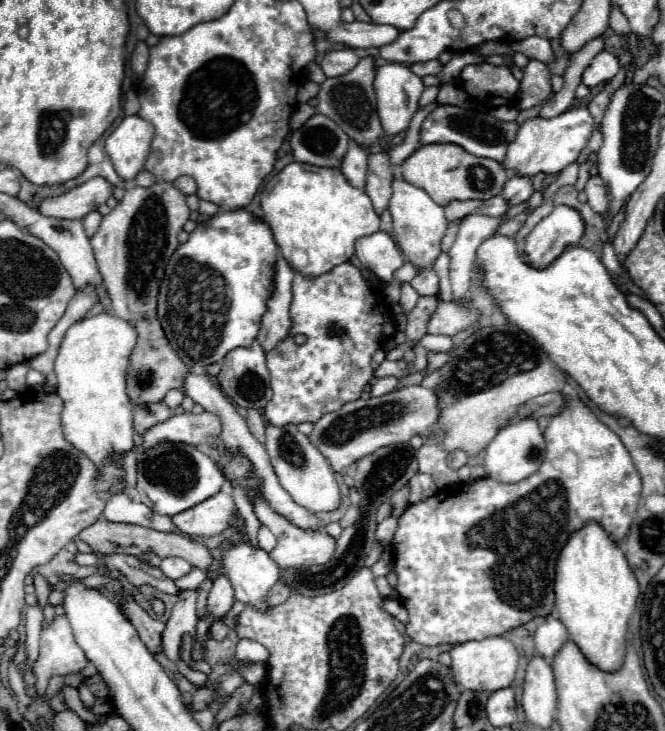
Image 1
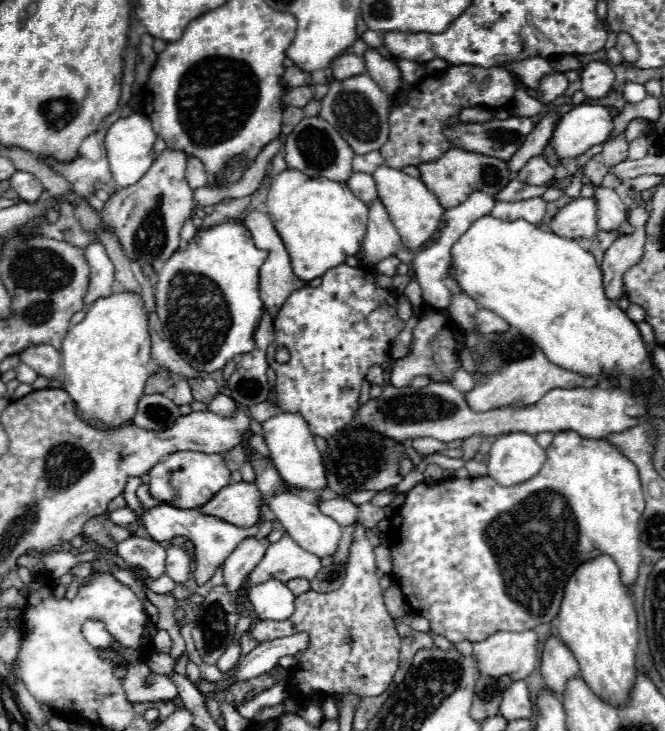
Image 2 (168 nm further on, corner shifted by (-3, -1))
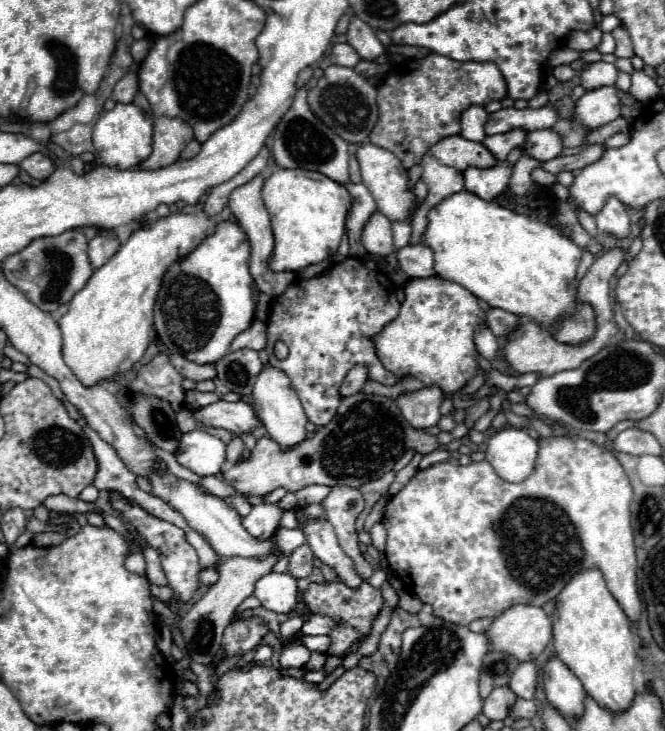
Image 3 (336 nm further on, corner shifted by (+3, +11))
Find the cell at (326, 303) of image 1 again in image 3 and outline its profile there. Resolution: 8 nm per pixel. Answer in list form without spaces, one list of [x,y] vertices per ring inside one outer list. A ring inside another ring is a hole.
[[[346,258],[310,280],[296,280],[274,300],[268,318],[266,344],[270,364],[288,372],[310,422],[324,426],[332,420],[340,404],[338,388],[356,364],[366,366],[368,378],[374,382],[398,382],[396,376],[380,364],[372,348],[372,336],[380,332],[384,324],[392,322],[398,316],[398,310],[400,302],[396,300],[394,284],[388,274],[382,274],[380,270],[374,270],[374,274],[368,272],[358,258]],[[278,340],[288,346],[286,360],[278,360],[272,352]]]

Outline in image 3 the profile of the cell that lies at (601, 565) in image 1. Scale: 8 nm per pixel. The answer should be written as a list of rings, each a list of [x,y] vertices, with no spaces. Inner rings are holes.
[[[600,570],[580,572],[564,586],[560,596],[556,596],[552,622],[556,656],[582,682],[586,694],[614,714],[628,710],[636,696],[632,674],[638,662],[638,638],[620,604],[608,592]]]

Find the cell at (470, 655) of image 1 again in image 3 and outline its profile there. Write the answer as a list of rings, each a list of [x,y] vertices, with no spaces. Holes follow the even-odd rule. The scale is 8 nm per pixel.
[[[516,604],[516,606],[510,606],[506,612],[502,612],[494,620],[494,624],[486,630],[486,634],[490,638],[492,650],[508,652],[516,656],[520,662],[526,662],[526,660],[536,660],[552,640],[552,622],[550,622],[550,616],[540,606]]]

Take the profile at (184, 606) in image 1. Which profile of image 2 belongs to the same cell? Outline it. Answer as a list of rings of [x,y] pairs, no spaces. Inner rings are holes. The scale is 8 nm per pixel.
[[[130,478],[126,488],[124,488],[124,500],[126,500],[126,506],[136,514],[136,520],[138,524],[142,524],[146,528],[146,532],[158,542],[170,541],[177,536],[186,536],[192,544],[194,544],[194,562],[196,562],[196,568],[192,572],[192,578],[198,586],[206,584],[214,572],[218,570],[218,566],[228,558],[228,554],[248,536],[252,536],[256,530],[258,530],[258,524],[252,526],[252,528],[238,528],[238,526],[232,526],[232,524],[226,524],[224,520],[218,520],[218,518],[212,518],[212,516],[202,516],[200,508],[192,508],[192,510],[180,510],[180,508],[174,508],[170,504],[160,504],[156,508],[150,508],[150,510],[144,510],[140,500],[136,498],[136,488],[142,484],[140,478]]]

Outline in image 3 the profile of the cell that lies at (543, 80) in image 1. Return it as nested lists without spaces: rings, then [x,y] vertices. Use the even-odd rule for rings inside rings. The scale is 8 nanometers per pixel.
[[[556,66],[556,68],[552,68],[552,74],[560,82],[570,82],[576,76],[576,70],[572,66]]]

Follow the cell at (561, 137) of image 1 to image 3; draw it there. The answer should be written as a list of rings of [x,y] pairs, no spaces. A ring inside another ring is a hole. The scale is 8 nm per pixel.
[[[602,86],[586,92],[576,102],[576,118],[586,128],[600,128],[620,116],[620,96],[616,86]]]

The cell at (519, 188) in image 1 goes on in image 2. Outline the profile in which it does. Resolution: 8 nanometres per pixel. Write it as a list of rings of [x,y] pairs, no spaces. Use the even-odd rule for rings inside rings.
[[[536,156],[534,160],[530,160],[518,174],[516,178],[520,182],[526,182],[530,186],[544,186],[544,184],[550,184],[554,180],[554,168],[542,158],[542,156]]]

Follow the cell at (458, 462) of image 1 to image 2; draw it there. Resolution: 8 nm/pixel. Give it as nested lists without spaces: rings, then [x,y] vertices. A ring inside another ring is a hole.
[[[470,436],[470,438],[466,438],[466,440],[462,442],[462,452],[464,452],[462,460],[474,458],[474,454],[476,454],[478,448],[480,448],[480,444],[482,444],[482,436]]]

